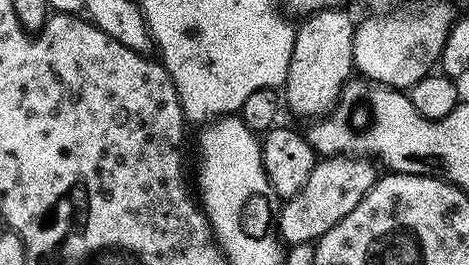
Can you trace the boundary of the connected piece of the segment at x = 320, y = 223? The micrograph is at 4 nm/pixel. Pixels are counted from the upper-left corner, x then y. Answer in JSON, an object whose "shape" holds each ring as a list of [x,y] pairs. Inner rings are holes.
{"shape":[[[330,156],[317,159],[310,178],[306,178],[306,186],[297,196],[291,196],[283,201],[278,212],[278,232],[289,245],[308,243],[320,239],[332,229],[358,202],[366,198],[366,194],[372,189],[374,175],[372,176],[371,159],[363,156]]]}

